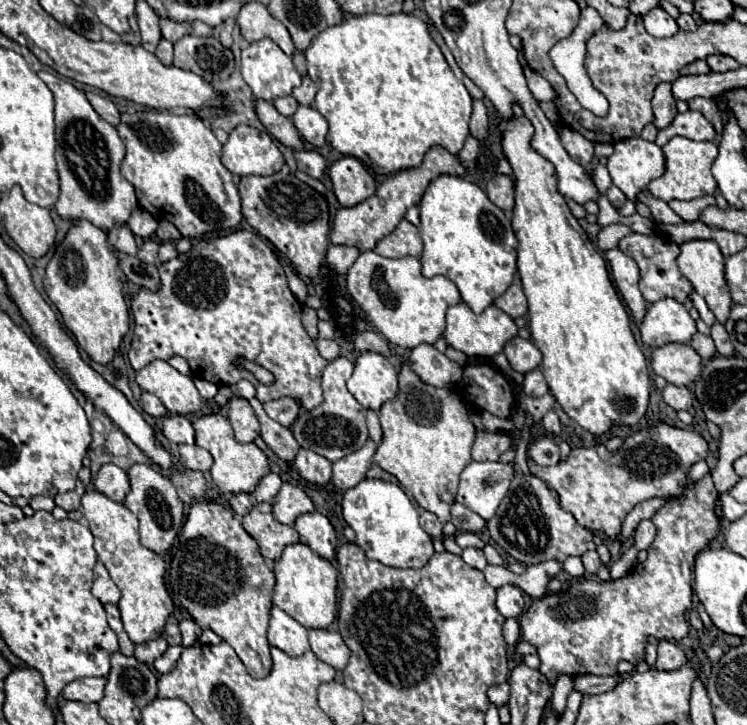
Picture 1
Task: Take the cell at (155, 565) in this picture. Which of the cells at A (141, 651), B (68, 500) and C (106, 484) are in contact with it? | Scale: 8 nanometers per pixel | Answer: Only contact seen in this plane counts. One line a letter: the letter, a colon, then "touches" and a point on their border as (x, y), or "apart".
A: touches (148, 640)
B: touches (80, 498)
C: touches (108, 496)

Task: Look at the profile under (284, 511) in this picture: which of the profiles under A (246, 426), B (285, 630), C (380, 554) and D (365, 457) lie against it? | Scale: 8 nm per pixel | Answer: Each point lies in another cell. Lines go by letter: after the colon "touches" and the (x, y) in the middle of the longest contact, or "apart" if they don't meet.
A: apart
B: apart
C: apart
D: apart

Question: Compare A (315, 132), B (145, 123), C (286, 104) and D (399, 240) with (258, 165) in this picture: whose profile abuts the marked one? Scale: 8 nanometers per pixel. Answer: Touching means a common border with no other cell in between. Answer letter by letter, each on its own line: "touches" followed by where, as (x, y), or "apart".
A: apart
B: touches (223, 163)
C: apart
D: apart

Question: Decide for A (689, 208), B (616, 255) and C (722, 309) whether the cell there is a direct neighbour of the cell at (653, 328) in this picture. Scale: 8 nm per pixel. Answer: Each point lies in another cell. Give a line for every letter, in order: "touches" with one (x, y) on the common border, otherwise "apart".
A: apart
B: touches (644, 316)
C: apart

